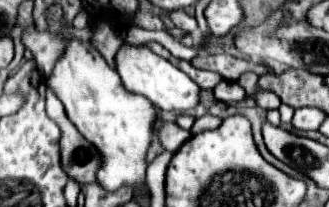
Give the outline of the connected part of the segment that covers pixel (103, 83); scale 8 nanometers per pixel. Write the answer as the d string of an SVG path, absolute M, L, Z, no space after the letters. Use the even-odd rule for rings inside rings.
M68 39L46 85L54 89L54 95L62 101L76 129L100 151L102 167L96 177L98 183L106 191L116 191L122 185L130 185L132 189L142 187L146 179L146 149L154 135L156 107L146 97L126 91L118 73L108 67L90 41Z

